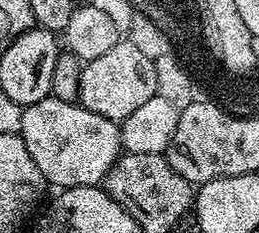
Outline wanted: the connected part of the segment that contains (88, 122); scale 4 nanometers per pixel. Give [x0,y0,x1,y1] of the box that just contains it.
[20,96,123,188]

